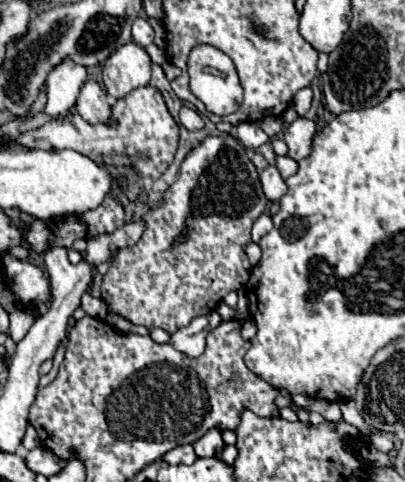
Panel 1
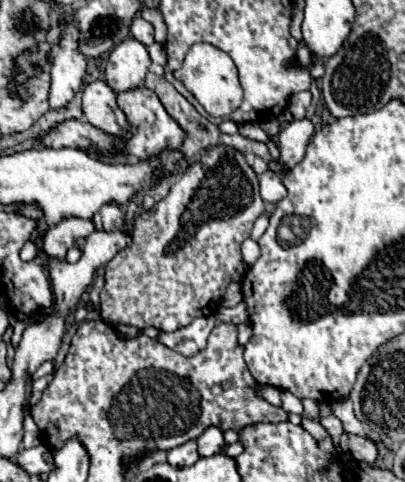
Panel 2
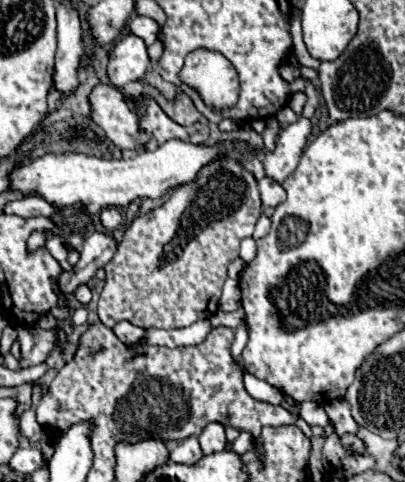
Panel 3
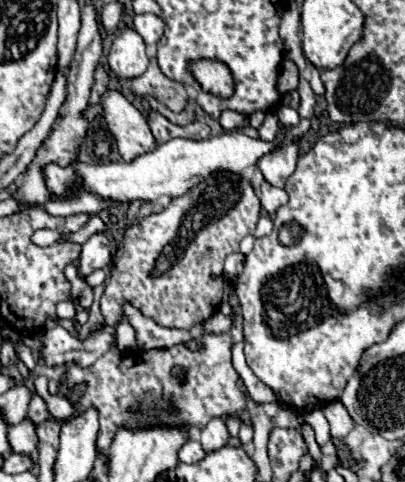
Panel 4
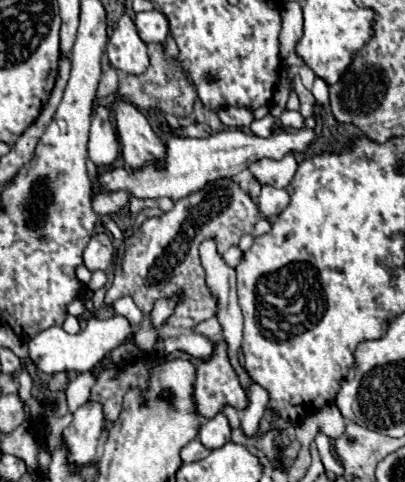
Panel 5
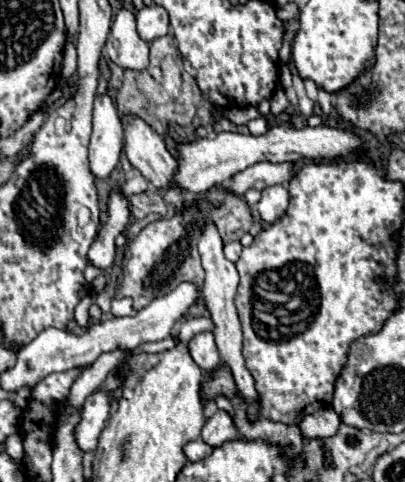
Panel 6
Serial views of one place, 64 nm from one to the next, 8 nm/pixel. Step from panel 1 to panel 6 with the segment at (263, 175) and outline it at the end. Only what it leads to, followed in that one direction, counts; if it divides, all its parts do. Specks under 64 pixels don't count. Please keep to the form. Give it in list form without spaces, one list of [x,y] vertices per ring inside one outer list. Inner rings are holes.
[[[270,186],[262,190],[262,198],[256,204],[260,218],[268,224],[276,222],[288,208],[288,190],[284,186]]]

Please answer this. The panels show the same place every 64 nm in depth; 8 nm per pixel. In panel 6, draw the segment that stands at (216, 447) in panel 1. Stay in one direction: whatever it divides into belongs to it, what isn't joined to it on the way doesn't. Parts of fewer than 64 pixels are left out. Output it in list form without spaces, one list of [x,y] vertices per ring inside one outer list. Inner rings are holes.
[[[218,410],[202,428],[202,440],[206,444],[210,444],[212,448],[234,440],[236,438],[236,428],[234,428],[234,420],[228,412]]]

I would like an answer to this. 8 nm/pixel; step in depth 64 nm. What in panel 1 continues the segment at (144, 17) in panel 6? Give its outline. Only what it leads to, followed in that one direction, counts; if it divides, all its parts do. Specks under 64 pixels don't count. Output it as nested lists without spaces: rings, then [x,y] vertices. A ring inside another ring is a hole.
[[[138,16],[132,24],[132,40],[140,46],[150,46],[154,42],[154,30],[144,16]]]

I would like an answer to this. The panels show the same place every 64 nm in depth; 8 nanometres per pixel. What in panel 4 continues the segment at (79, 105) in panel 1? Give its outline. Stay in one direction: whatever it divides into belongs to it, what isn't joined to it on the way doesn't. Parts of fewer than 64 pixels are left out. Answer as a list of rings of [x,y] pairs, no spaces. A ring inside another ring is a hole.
[[[106,90],[100,98],[102,122],[116,142],[124,160],[134,160],[140,152],[156,148],[156,140],[140,110],[136,110],[118,90]]]

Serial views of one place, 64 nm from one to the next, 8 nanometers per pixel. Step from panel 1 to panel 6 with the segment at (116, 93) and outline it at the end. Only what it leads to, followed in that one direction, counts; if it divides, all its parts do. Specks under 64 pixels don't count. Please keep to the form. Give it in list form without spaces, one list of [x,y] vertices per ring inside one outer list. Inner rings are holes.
[[[120,10],[104,46],[108,58],[126,70],[144,70],[148,66],[148,44],[136,32],[136,18],[130,10]]]

